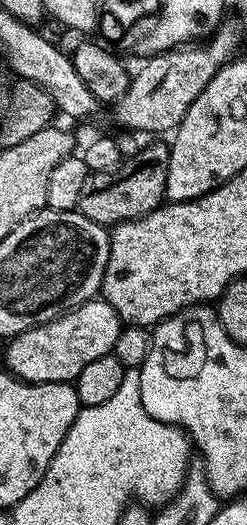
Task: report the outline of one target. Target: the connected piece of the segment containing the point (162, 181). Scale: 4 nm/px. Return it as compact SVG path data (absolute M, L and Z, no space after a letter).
M148 146L137 158L123 163L110 174L89 173L82 188L79 211L99 226L111 228L119 222L134 220L154 212L165 201L166 176L168 175L168 146Z

